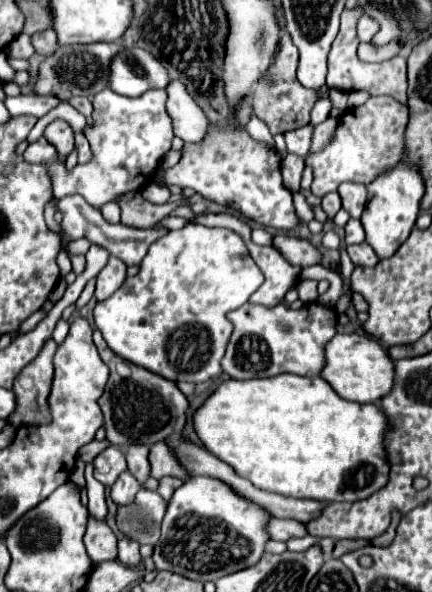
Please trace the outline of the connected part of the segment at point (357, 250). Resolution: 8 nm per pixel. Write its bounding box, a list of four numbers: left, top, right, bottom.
[348,242,378,266]

